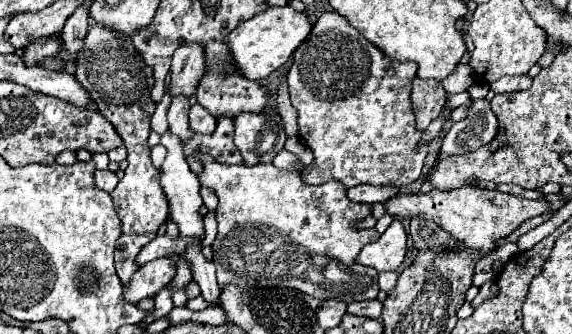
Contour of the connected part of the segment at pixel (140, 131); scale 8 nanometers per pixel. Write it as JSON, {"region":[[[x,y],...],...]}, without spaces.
{"region":[[[93,24],[87,38],[85,38],[85,50],[77,60],[77,72],[75,72],[79,84],[89,90],[89,96],[93,96],[93,102],[97,104],[97,110],[117,128],[117,132],[123,138],[123,144],[127,146],[127,170],[125,176],[119,180],[117,188],[111,192],[111,198],[115,202],[117,216],[121,218],[121,238],[115,246],[115,268],[117,276],[123,284],[129,284],[131,276],[137,272],[137,254],[139,250],[157,236],[159,226],[169,216],[169,204],[167,196],[157,180],[157,168],[151,164],[149,158],[149,144],[147,136],[151,132],[149,120],[155,112],[155,102],[151,100],[149,92],[153,88],[153,70],[133,52],[133,42],[121,40],[121,36],[113,36],[113,32],[105,32],[101,24]]]}

